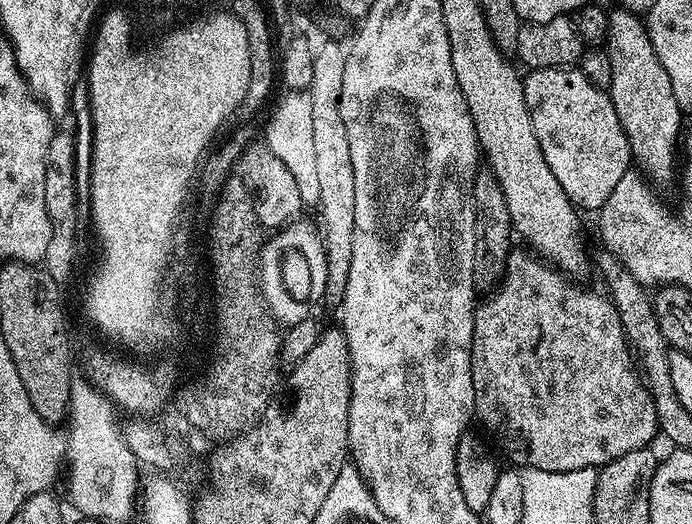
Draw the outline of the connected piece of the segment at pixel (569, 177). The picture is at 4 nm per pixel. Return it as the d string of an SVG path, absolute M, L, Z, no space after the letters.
M576 66L533 68L527 75L523 77L524 97L546 164L574 205L604 204L606 198L610 198L614 186L618 186L622 174L630 171L630 165L633 163L631 148L622 130L618 110L614 110L611 95L601 85L592 83Z

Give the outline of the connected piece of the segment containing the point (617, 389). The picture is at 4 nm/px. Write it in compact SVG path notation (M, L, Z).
M519 250L508 253L508 265L504 268L503 277L498 284L500 289L481 308L479 305L472 317L472 352L498 352L498 412L544 412L544 470L551 472L599 469L630 450L649 447L653 443L651 440L658 436L654 402L641 373L634 367L634 353L624 337L624 327L618 318L618 310L607 295L599 296L596 292L587 292L586 289L571 284L573 281L561 271L549 266L543 259L529 255Z

